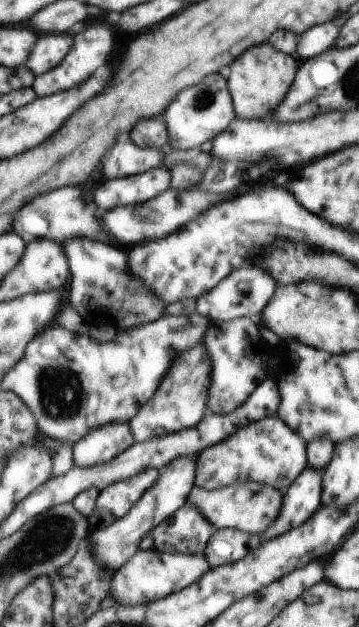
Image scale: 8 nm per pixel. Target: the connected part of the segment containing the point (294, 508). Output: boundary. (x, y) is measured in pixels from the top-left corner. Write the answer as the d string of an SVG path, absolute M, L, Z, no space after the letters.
M303 469L301 475L283 493L279 515L267 530L262 532L262 541L268 541L301 526L321 506L322 472Z

